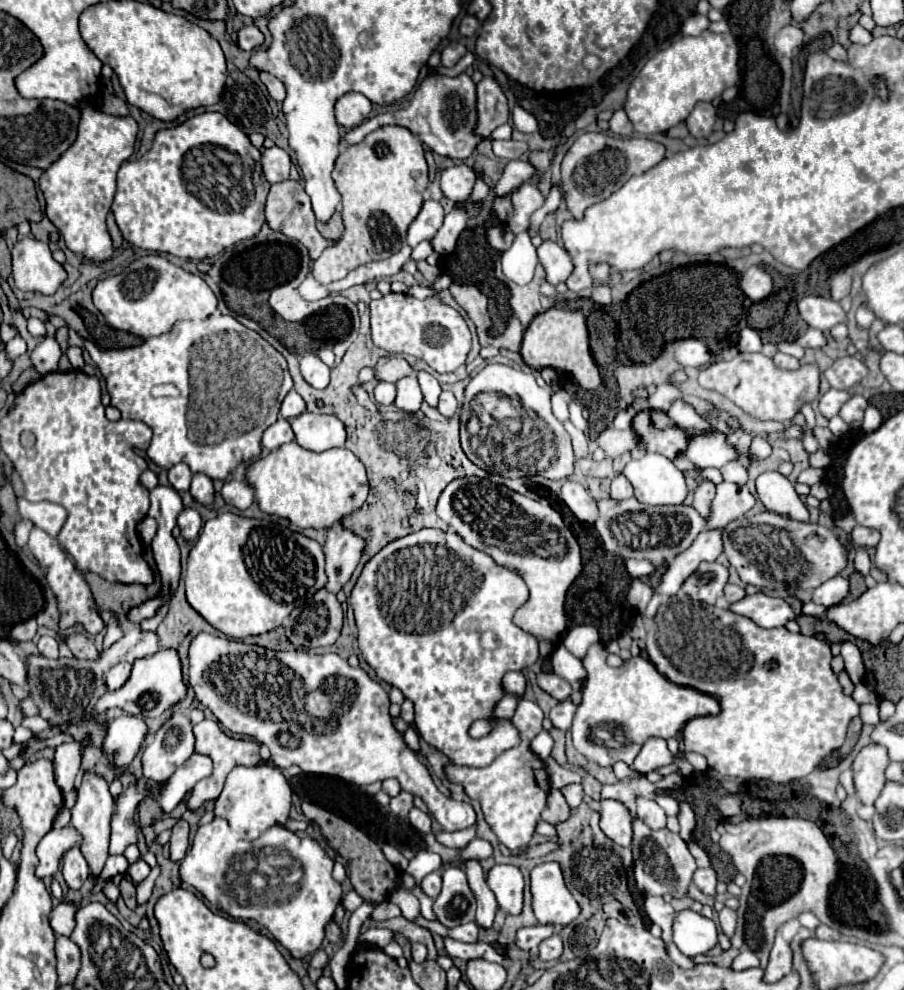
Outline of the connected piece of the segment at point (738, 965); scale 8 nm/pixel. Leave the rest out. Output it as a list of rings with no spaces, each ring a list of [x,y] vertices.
[[[742,946],[740,948],[740,954],[732,960],[732,964],[730,964],[730,968],[732,970],[746,970],[746,968],[754,968],[754,966],[758,966],[760,962],[758,962],[758,956],[752,952],[752,950],[748,950],[748,946]]]

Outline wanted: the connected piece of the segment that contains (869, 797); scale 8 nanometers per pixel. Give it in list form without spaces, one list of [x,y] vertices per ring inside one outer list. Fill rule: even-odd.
[[[870,744],[858,752],[854,758],[852,770],[854,770],[854,788],[858,794],[858,800],[862,804],[874,804],[876,798],[880,796],[886,776],[884,770],[888,766],[888,756],[886,748],[878,744]]]

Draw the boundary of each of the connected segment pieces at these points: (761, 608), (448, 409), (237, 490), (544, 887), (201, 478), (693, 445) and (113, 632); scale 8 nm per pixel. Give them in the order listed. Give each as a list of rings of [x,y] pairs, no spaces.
[[[756,592],[750,596],[744,596],[742,600],[728,606],[730,612],[750,618],[762,628],[776,628],[784,626],[788,620],[794,620],[796,614],[790,608],[790,604],[782,598],[766,596],[764,592]]]
[[[442,392],[438,398],[438,412],[444,416],[452,416],[456,412],[456,398],[452,392]]]
[[[240,480],[224,482],[220,494],[226,500],[226,504],[232,504],[232,506],[236,506],[240,510],[246,510],[254,502],[252,488],[246,482],[240,482]]]
[[[554,862],[532,870],[532,908],[540,924],[568,926],[578,918],[580,906],[564,884],[562,870]]]
[[[198,472],[192,478],[190,494],[200,502],[200,504],[212,504],[214,502],[214,482],[206,474]]]
[[[716,432],[714,436],[694,436],[684,450],[684,456],[698,468],[722,468],[734,460],[734,446],[728,444],[728,434]]]
[[[110,616],[110,622],[108,622],[108,628],[106,628],[106,636],[104,636],[104,648],[108,650],[112,644],[116,644],[118,640],[122,638],[122,628],[120,628],[120,622]]]

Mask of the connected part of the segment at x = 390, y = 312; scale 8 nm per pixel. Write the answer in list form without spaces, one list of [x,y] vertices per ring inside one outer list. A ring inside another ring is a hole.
[[[388,294],[370,302],[372,340],[390,354],[410,354],[424,360],[436,372],[454,372],[470,352],[470,330],[464,318],[436,296],[416,300],[408,294]]]

